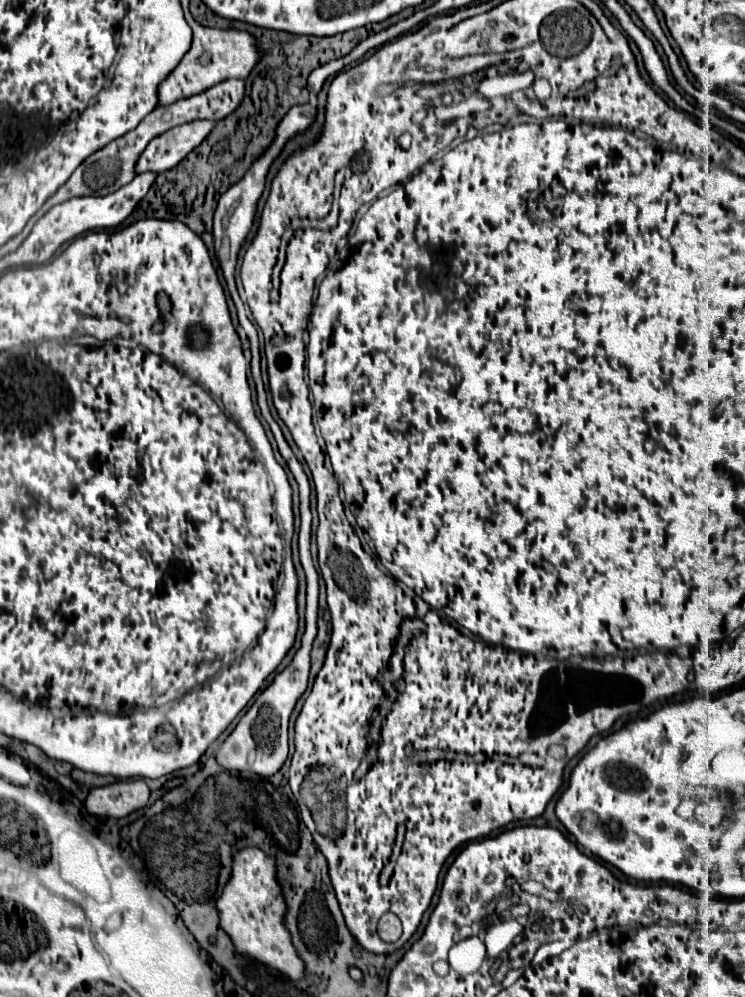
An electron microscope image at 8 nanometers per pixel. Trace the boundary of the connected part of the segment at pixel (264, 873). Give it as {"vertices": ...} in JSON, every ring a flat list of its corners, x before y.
{"vertices":[[242,848,232,856,232,874,222,894,214,900,220,916,220,926,228,932,236,952,252,962,260,962,290,980,304,980,306,964,300,960,292,936,286,926,286,900,276,878,276,858,264,854,260,848]]}

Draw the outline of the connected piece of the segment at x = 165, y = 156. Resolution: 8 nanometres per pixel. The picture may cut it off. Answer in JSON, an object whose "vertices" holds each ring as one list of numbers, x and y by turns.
{"vertices":[[194,120,156,136,138,160,136,170,142,172,164,172,178,166,188,152,198,148,214,130,214,120]]}

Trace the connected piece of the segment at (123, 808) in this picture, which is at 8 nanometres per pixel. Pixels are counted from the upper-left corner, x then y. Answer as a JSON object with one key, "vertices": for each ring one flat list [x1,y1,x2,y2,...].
{"vertices":[[144,778,120,780,108,786,92,788,86,798,86,810,92,816,124,818,138,808,144,808,150,798,150,788]]}

